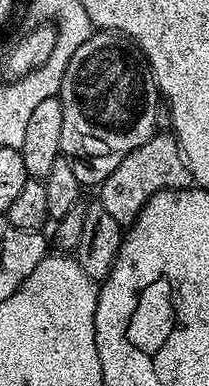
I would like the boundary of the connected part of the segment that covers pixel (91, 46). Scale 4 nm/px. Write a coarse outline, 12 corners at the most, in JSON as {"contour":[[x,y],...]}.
{"contour":[[95,31],[58,99],[61,154],[98,186],[157,132],[161,98],[127,38]]}

